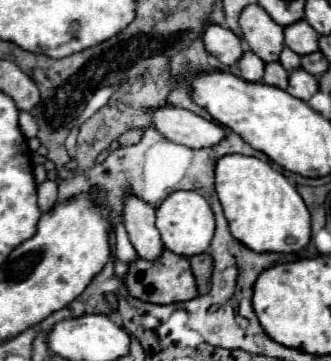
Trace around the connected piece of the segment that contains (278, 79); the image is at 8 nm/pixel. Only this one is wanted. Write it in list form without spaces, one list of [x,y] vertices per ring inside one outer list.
[[[279,62],[265,64],[265,74],[263,74],[263,82],[265,84],[271,84],[271,86],[277,86],[277,88],[285,90],[287,88],[287,80],[289,80],[289,74]]]

